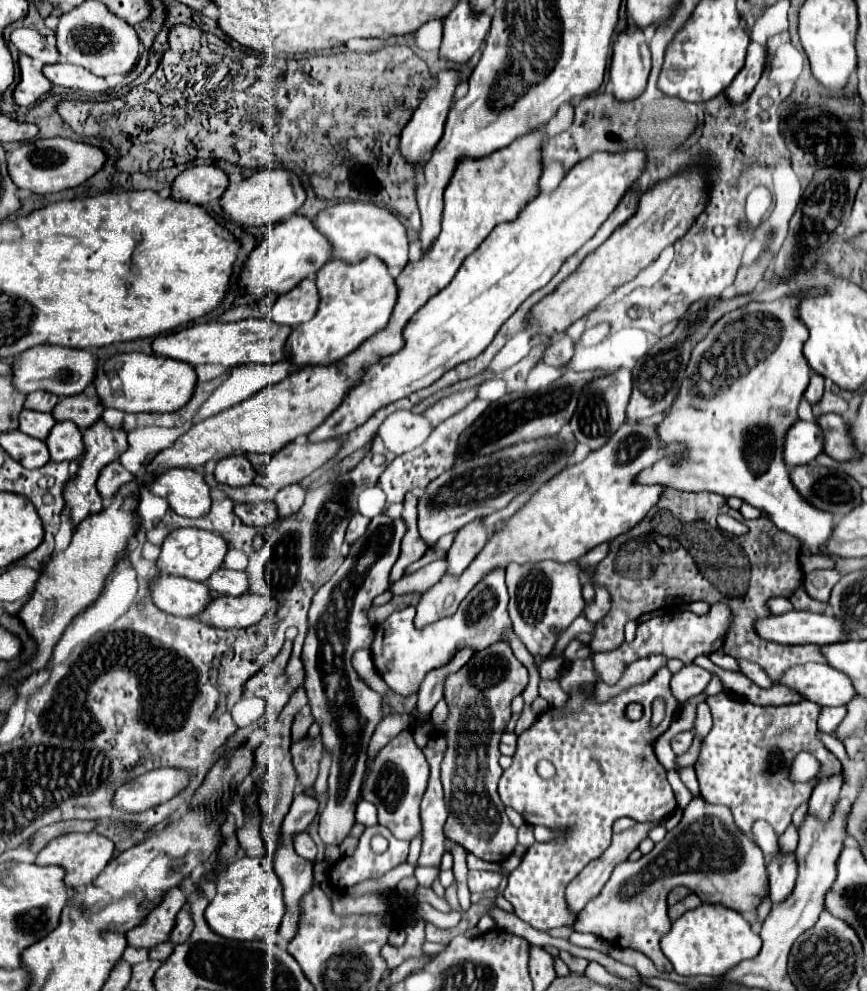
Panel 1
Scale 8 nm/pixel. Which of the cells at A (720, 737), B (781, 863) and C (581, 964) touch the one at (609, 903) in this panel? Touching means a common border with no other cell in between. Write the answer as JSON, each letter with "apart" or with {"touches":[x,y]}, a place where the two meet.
{"A":{"touches":[731,815]},"B":{"touches":[768,878]},"C":"apart"}

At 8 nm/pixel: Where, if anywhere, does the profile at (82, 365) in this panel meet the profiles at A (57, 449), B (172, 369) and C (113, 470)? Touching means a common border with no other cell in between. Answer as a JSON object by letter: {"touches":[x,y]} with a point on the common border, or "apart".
{"A":"apart","B":{"touches":[95,372]},"C":"apart"}

